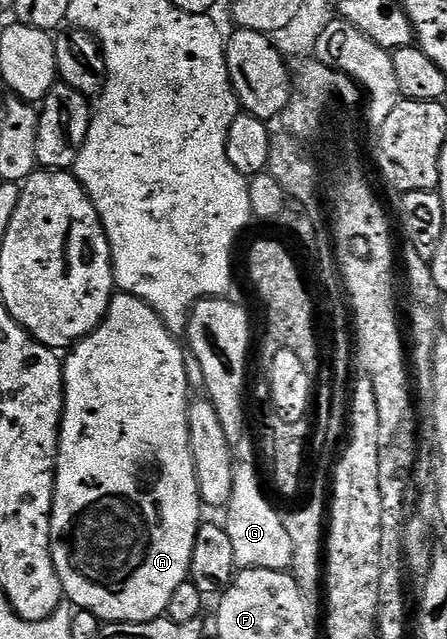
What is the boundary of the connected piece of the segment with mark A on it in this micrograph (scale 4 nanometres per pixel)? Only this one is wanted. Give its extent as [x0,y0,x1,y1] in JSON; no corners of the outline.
[49,294,203,623]

